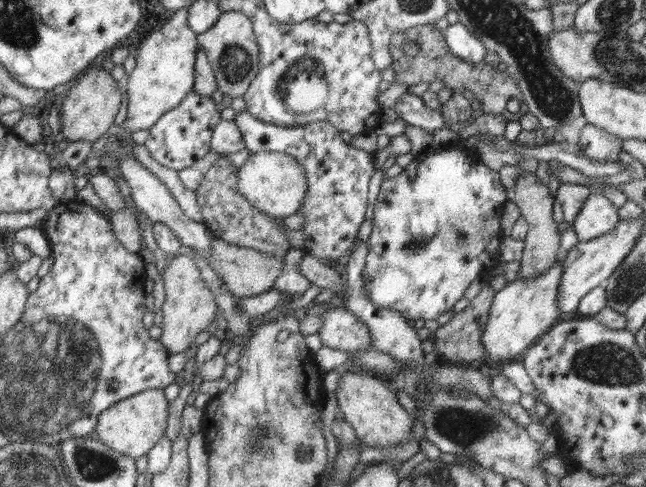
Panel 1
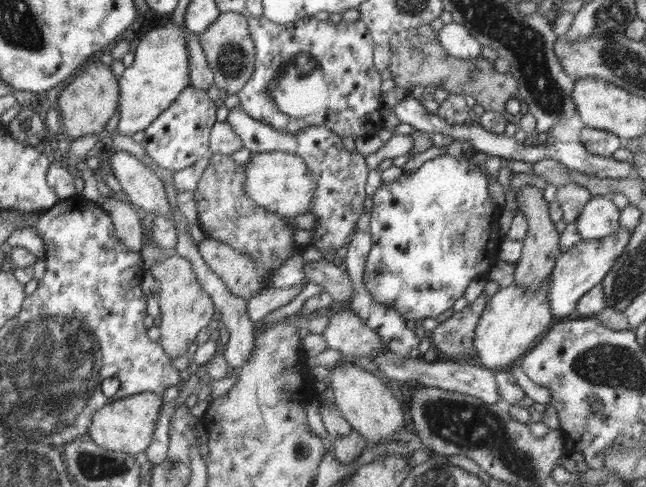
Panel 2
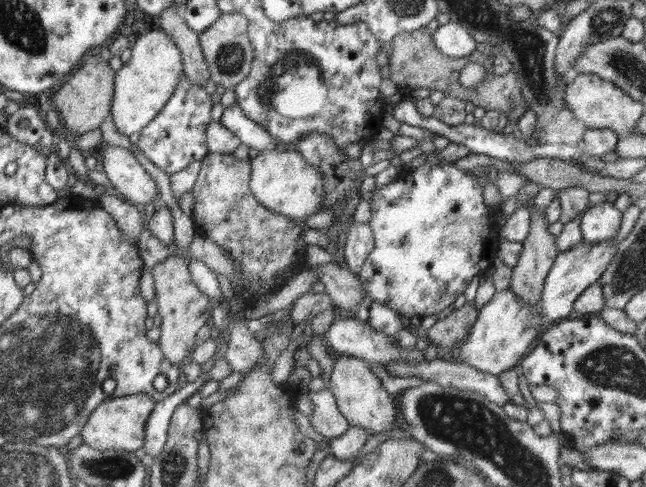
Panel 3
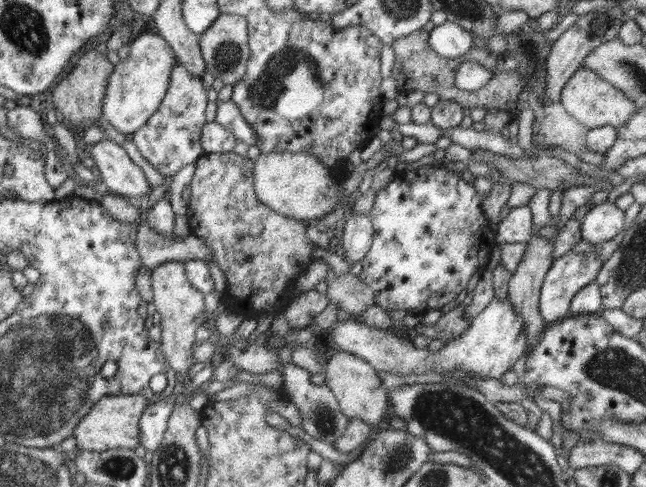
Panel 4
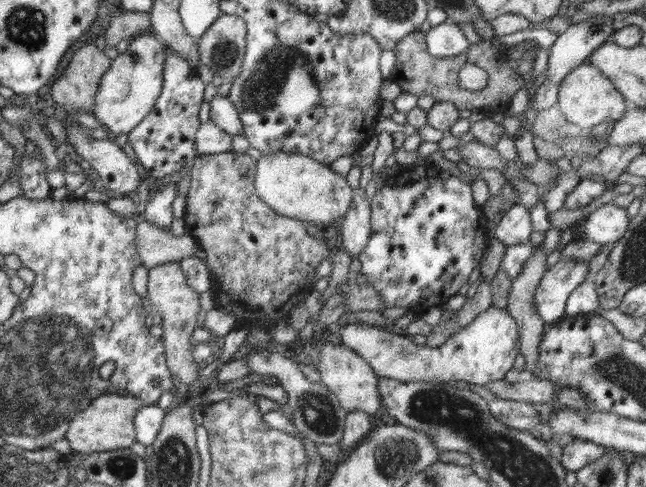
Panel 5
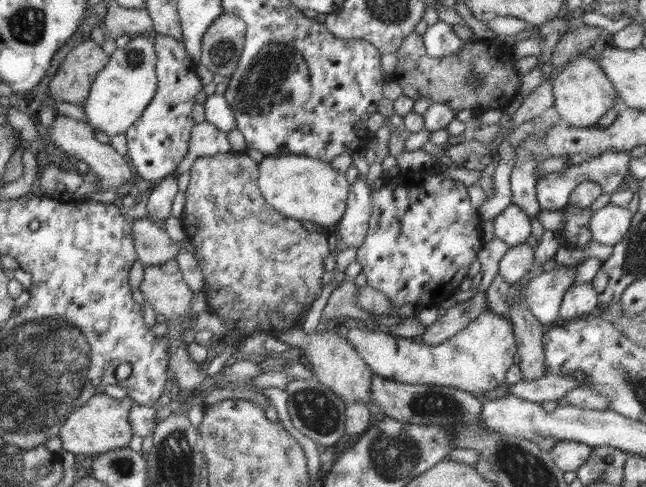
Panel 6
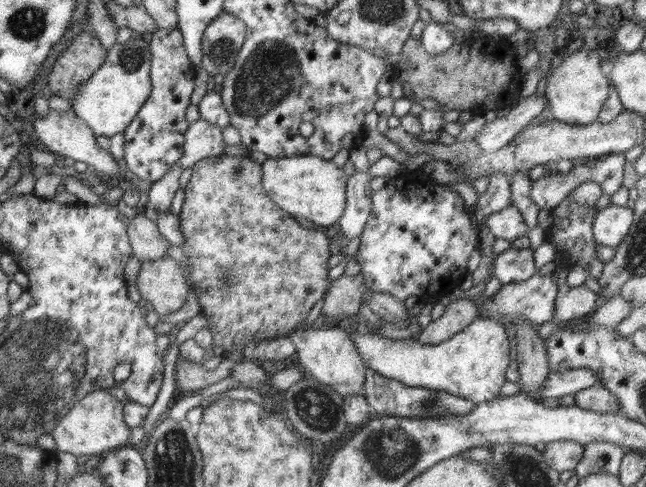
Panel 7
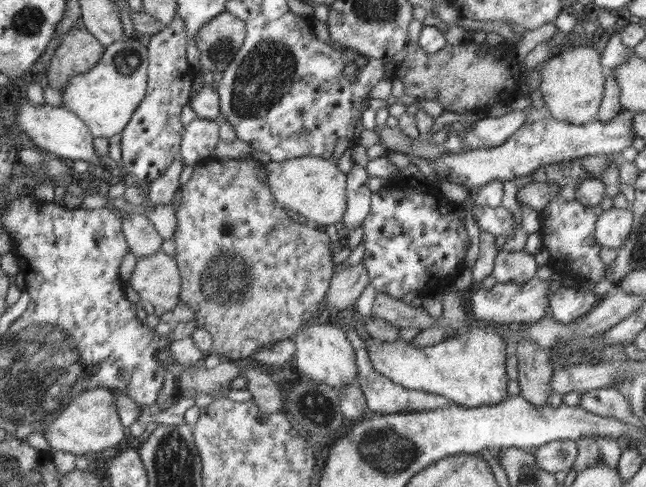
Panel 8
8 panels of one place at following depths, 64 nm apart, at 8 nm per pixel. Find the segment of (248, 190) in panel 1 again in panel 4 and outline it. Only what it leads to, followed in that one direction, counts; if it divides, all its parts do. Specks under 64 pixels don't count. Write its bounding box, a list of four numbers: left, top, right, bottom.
[253,152,342,223]

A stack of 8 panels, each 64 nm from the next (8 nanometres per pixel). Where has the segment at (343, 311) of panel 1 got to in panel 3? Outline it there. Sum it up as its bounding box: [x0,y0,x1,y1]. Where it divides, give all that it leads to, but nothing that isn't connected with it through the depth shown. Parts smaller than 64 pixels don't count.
[324,317,426,364]

